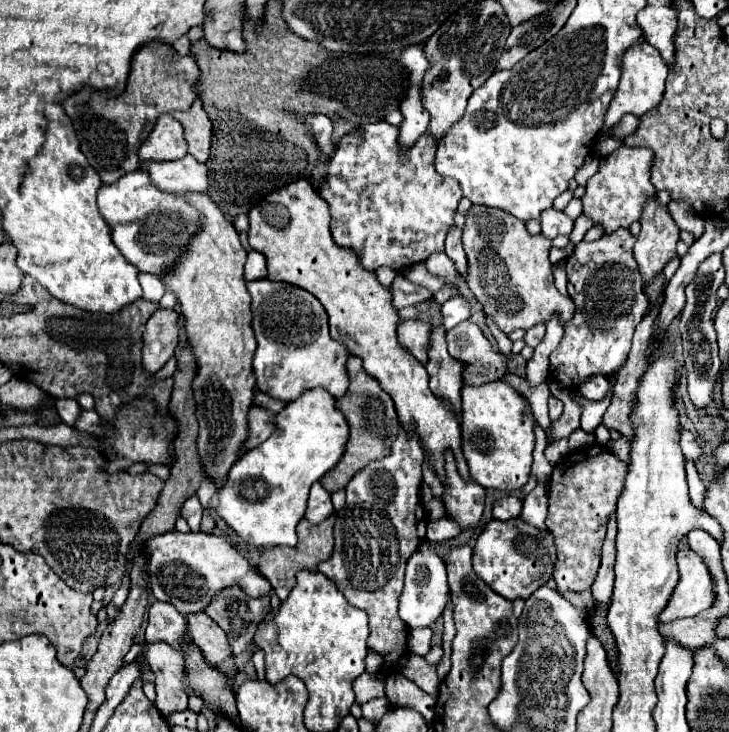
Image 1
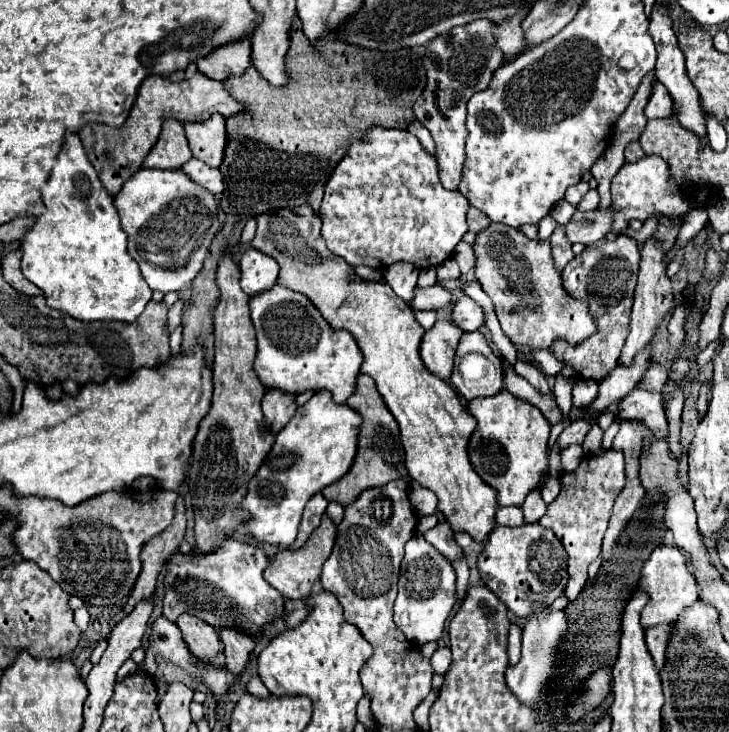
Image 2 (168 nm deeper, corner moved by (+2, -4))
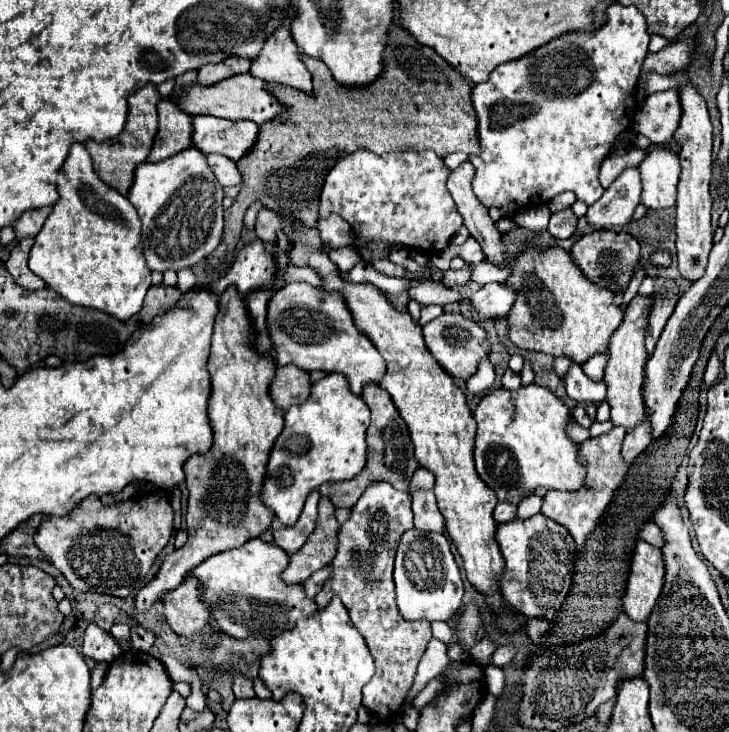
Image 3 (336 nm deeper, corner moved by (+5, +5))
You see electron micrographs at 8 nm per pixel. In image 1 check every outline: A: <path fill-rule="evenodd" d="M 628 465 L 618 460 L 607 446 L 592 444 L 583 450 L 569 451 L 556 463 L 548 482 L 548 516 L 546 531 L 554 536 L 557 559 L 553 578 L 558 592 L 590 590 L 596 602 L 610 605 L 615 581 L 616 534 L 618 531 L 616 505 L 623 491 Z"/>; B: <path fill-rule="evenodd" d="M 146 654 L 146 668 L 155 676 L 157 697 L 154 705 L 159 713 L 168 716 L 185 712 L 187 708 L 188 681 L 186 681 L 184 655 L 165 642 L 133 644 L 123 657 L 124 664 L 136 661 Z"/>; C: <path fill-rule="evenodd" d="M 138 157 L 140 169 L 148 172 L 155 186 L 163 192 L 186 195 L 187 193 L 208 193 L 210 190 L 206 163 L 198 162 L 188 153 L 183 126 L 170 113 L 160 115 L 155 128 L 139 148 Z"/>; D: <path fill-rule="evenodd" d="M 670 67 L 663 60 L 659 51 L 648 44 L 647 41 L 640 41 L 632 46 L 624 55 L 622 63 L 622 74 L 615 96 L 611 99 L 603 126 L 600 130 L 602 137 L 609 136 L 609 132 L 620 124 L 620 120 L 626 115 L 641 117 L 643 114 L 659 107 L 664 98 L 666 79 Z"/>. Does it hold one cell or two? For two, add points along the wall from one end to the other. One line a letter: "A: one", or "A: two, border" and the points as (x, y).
A: two, border (615, 513), (606, 521), (598, 570), (590, 589)
B: one
C: two, border (188, 153), (174, 160), (145, 161), (140, 163)
D: one

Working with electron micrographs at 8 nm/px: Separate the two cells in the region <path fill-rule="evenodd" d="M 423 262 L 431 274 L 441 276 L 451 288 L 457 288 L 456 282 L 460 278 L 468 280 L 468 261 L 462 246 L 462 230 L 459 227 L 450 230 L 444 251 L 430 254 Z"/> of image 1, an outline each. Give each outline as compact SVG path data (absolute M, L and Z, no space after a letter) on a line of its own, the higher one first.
M454 227L450 230L450 234L447 234L444 252L453 260L460 278L465 281L468 280L468 261L462 246L462 230L459 227Z
M444 251L430 254L430 257L423 262L431 274L441 276L446 280L446 285L454 289L457 288L456 282L460 279L460 274L457 273L453 260Z

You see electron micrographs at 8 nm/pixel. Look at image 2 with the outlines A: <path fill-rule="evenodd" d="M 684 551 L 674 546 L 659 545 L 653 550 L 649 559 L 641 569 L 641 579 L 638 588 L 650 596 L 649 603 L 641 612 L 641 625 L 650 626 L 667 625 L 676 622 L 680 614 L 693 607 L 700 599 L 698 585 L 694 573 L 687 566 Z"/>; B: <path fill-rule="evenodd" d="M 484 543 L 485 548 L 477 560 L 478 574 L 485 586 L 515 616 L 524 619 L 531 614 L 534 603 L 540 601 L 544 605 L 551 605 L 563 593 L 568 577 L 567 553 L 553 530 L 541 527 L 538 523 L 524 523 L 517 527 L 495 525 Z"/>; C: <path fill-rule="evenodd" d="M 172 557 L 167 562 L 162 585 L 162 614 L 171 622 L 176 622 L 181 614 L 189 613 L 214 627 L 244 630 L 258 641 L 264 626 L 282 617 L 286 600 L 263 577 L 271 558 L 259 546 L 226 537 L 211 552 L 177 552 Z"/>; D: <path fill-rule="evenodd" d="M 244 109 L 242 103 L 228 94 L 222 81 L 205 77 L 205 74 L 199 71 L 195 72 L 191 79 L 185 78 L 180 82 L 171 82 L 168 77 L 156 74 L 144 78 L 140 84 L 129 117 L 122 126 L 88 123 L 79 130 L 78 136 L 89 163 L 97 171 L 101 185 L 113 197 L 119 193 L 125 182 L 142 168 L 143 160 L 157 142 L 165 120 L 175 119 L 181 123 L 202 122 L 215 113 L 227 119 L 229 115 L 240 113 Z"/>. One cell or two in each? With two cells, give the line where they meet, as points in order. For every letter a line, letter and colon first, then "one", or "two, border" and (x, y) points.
A: one
B: one
C: one
D: one

